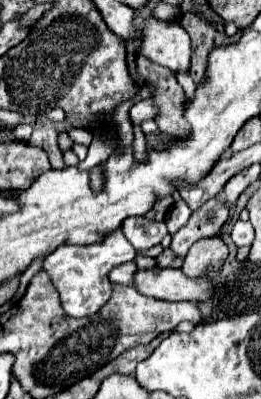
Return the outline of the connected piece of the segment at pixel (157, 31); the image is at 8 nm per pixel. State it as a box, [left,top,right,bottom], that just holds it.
[138,18,190,72]

